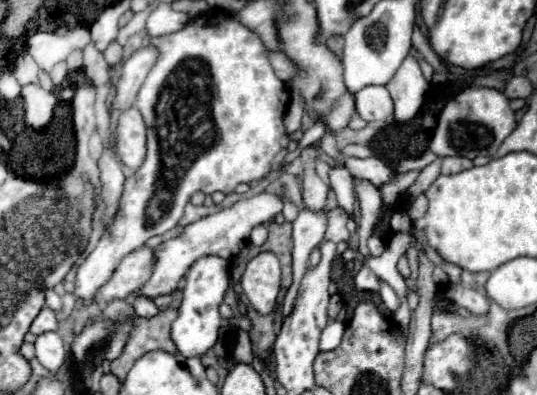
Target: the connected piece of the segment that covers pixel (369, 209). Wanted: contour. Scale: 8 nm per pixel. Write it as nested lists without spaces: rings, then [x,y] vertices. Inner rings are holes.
[[[356,179],[356,193],[359,199],[359,209],[355,221],[358,225],[358,233],[360,233],[360,253],[364,257],[370,257],[366,239],[378,221],[382,197],[380,197],[380,191],[374,189],[374,185],[368,179]]]

